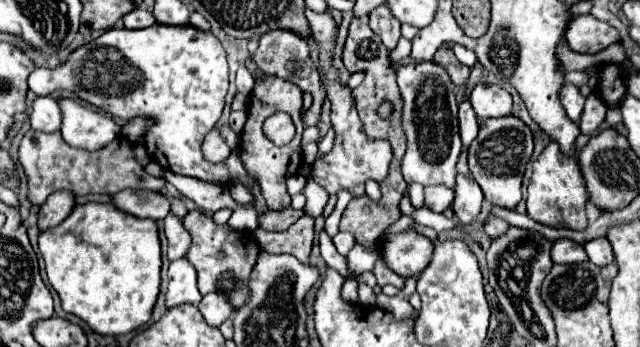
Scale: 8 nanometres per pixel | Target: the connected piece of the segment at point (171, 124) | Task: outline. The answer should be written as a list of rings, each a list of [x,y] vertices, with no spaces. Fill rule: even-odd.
[[[164,24],[142,30],[110,28],[96,40],[76,48],[60,66],[36,68],[28,78],[28,86],[38,96],[66,90],[78,100],[94,104],[122,120],[132,120],[136,116],[150,118],[152,126],[144,132],[144,146],[148,156],[164,170],[220,184],[228,184],[234,176],[240,176],[244,186],[250,188],[254,184],[242,166],[238,150],[233,150],[222,164],[204,162],[200,152],[204,136],[216,128],[228,92],[226,52],[212,32]],[[92,58],[96,68],[92,68]],[[122,64],[134,66],[140,78],[132,84],[118,82]]]

